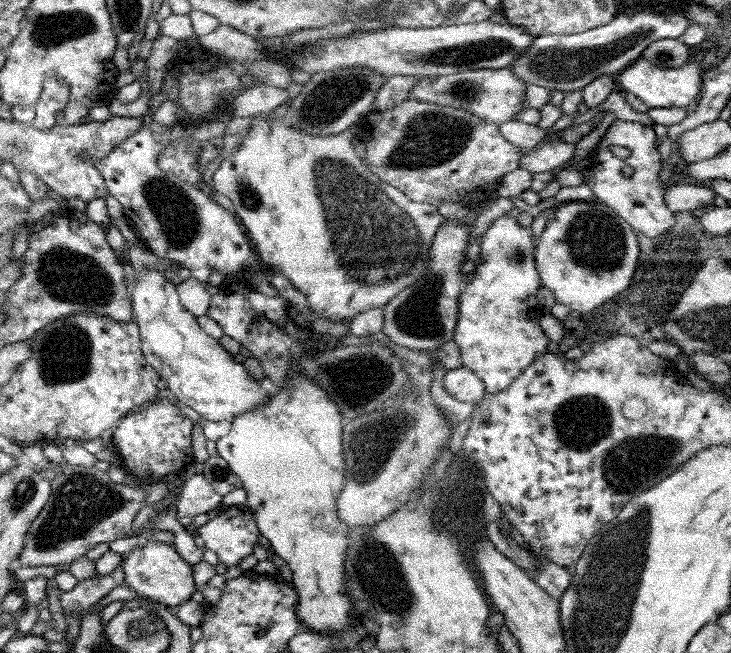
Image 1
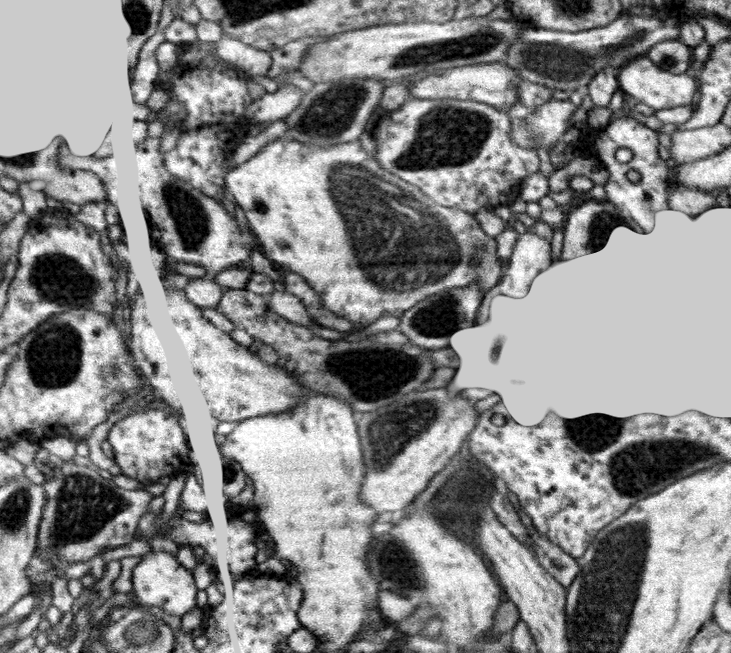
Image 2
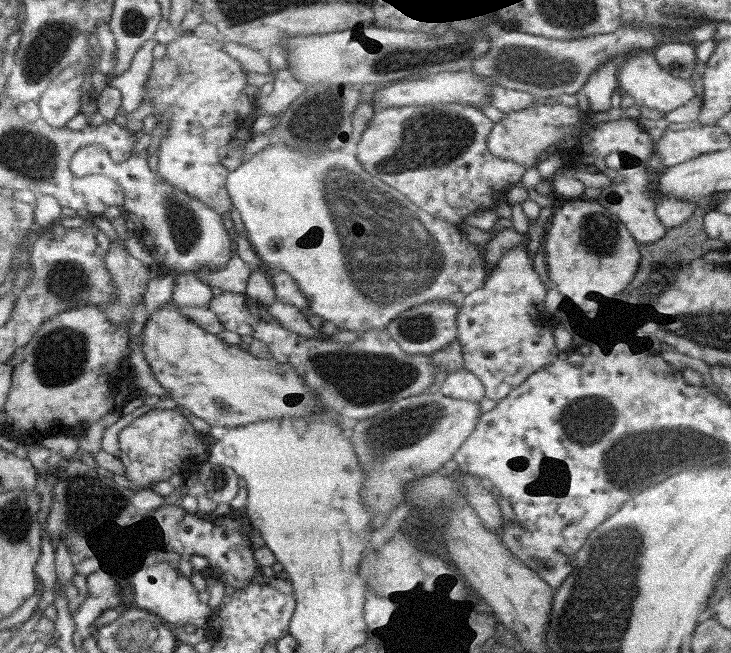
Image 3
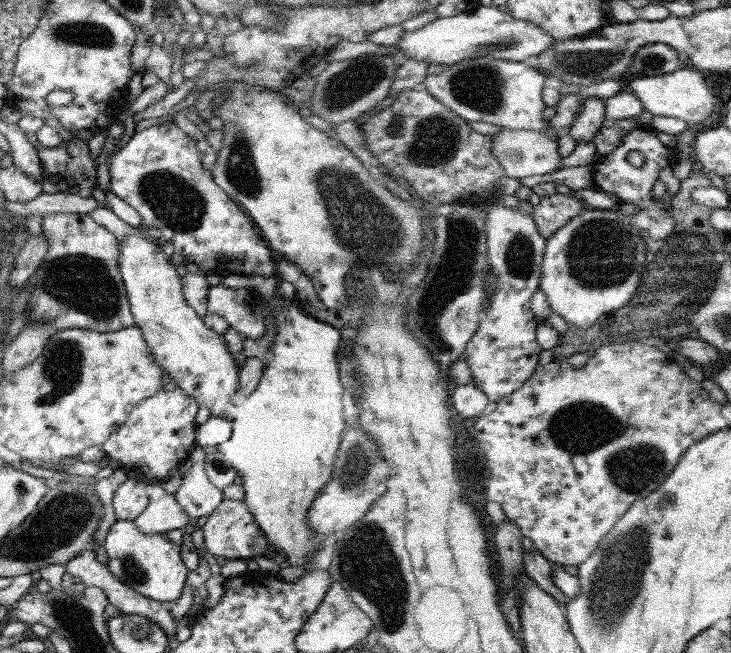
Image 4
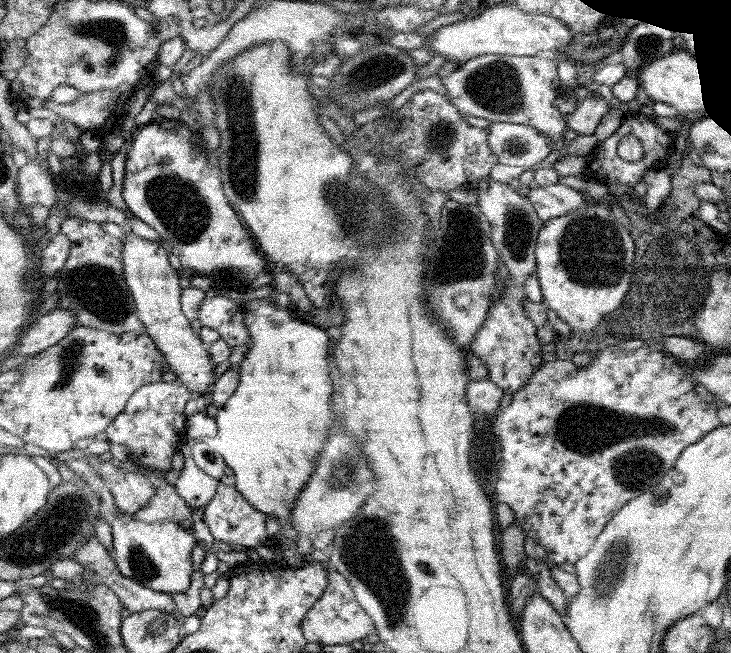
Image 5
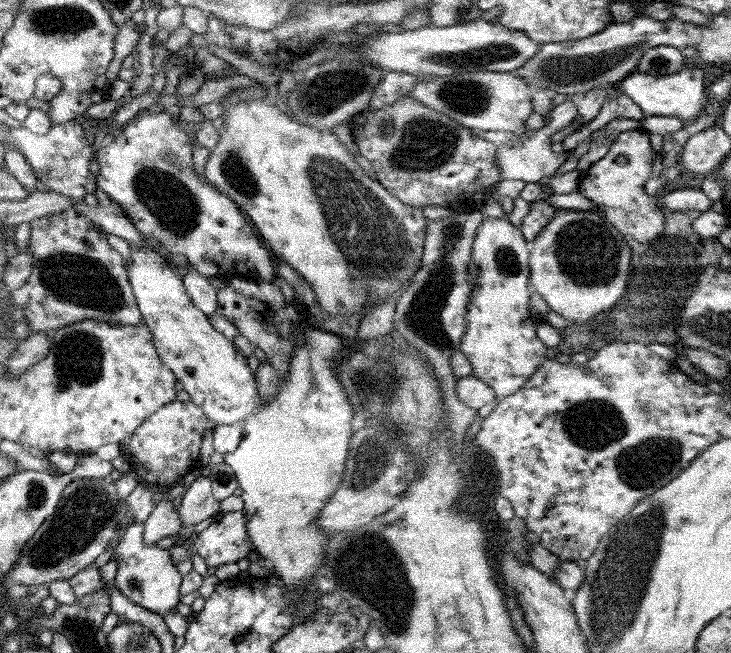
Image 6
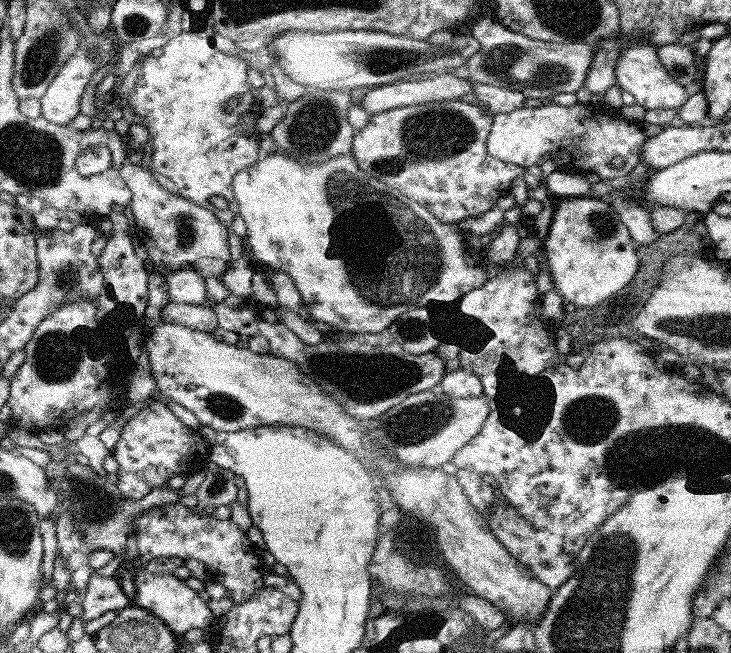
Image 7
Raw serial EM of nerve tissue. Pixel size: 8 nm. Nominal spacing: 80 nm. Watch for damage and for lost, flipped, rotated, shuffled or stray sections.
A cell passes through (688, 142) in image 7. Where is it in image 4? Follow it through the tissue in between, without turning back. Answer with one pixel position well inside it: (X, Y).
(721, 150)

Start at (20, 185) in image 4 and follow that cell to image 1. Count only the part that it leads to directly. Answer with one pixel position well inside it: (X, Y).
(4, 193)

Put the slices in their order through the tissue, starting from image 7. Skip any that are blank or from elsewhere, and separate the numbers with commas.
7, 3, 2, 1, 6, 4, 5

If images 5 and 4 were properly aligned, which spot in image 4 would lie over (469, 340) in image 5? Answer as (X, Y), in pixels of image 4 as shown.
(460, 351)

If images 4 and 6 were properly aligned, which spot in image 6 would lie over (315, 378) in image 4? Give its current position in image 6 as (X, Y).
(322, 390)

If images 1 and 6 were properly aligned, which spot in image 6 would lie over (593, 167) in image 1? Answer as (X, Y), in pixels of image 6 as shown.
(586, 175)

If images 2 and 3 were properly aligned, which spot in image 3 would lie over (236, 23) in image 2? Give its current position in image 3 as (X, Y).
(234, 21)

